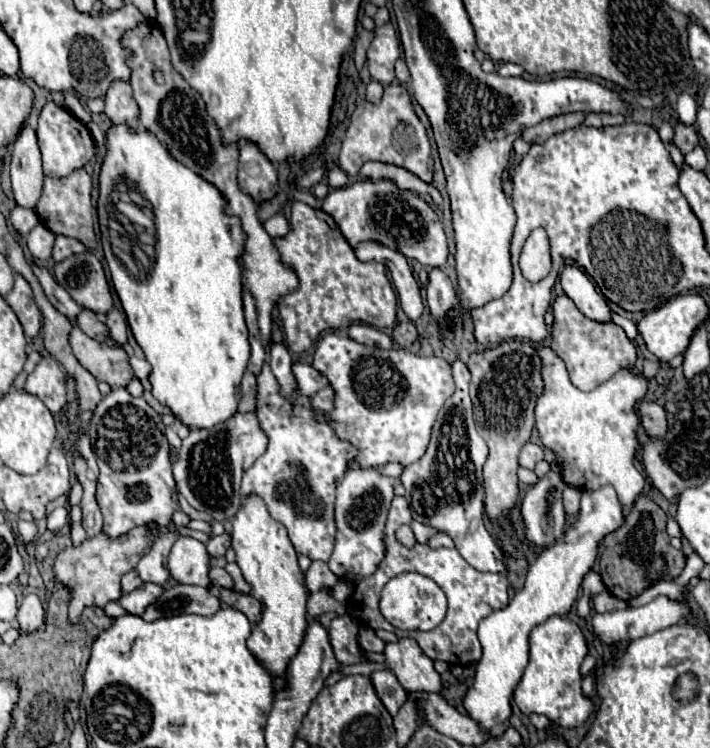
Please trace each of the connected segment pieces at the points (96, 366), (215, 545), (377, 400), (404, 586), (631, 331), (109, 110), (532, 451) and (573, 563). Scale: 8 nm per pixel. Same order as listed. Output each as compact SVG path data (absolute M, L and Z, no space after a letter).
M76 323L68 341L76 359L98 381L106 381L110 387L126 387L134 379L134 371L124 349L112 349L98 343L96 339L90 339Z
M228 533L212 535L212 537L208 539L208 553L210 553L212 557L222 557L228 547L230 547L230 535L228 535Z
M328 333L318 339L312 367L328 377L336 391L334 411L330 413L332 429L338 437L350 439L358 447L356 461L362 467L384 467L390 461L410 465L418 461L430 443L430 431L442 403L454 393L454 379L450 363L438 357L420 357L406 349L382 351L378 347L364 347L348 335Z
M404 573L394 577L382 591L380 611L388 623L404 631L430 631L442 623L446 615L446 597L442 589L428 577L418 573Z
M612 311L612 323L616 323L616 325L620 325L624 331L626 331L626 335L628 335L628 339L636 339L636 335L638 335L638 329L636 329L636 325L630 321L630 319L626 319L626 317L622 317L622 315L618 315L616 311Z
M114 79L110 83L110 91L106 91L104 101L106 101L104 113L110 117L110 121L114 125L128 123L132 131L138 129L138 125L140 125L138 123L138 105L134 103L130 81Z
M528 441L528 443L522 447L522 453L520 453L520 465L522 465L522 467L534 469L534 465L536 465L538 461L542 461L542 459L544 459L544 449L542 449L540 445Z
M606 485L594 491L582 491L582 505L574 525L564 531L560 541L556 541L552 547L546 547L538 555L536 563L528 569L524 589L520 589L504 609L494 611L490 617L482 619L478 627L478 639L484 647L484 655L476 665L472 687L464 697L466 711L482 725L482 729L490 731L512 715L510 697L528 663L530 629L544 623L552 615L566 615L572 609L584 575L594 567L600 541L606 535L618 531L622 523L624 513L614 487Z

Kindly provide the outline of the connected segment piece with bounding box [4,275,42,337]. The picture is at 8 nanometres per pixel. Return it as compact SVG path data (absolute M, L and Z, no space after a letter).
M16 275L14 289L4 299L8 301L8 305L18 315L24 333L28 337L38 337L40 329L42 329L42 313L40 313L36 301L32 299L32 289L30 289L28 281L22 275Z

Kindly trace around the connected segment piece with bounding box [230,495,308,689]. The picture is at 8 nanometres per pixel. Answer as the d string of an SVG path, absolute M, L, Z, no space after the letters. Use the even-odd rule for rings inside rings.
M248 495L242 501L238 513L232 519L232 533L230 535L232 535L232 549L236 551L236 565L240 567L244 579L252 587L250 595L254 595L262 603L262 607L264 607L262 619L260 619L258 625L254 625L252 637L248 639L248 649L266 665L268 671L274 673L276 689L280 689L282 683L284 683L282 675L286 673L286 663L290 663L290 659L296 655L296 651L298 651L298 647L302 643L306 625L308 625L308 619L306 619L308 589L304 587L304 577L302 577L302 571L298 567L298 555L294 551L294 545L288 539L286 527L280 521L270 517L264 499L258 497L258 495Z

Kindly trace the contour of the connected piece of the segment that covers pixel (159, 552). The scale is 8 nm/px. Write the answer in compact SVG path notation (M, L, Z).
M156 537L150 553L144 555L136 567L136 571L144 583L166 585L166 581L170 579L170 573L166 567L168 553L170 553L170 541L164 537Z

